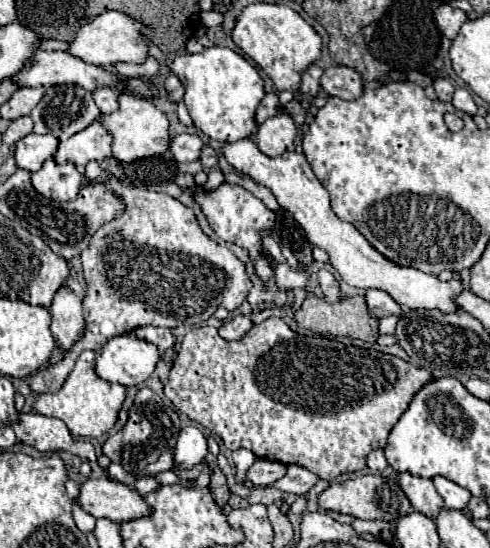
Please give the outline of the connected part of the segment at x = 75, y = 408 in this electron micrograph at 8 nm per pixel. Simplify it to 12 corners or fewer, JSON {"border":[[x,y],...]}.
{"border":[[83,351],[61,391],[39,395],[37,413],[65,421],[75,437],[117,423],[127,387],[95,373]]}

